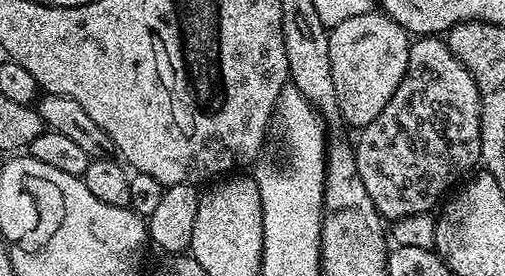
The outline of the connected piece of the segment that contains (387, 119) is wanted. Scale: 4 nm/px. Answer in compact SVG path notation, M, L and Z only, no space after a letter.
M440 36L417 37L409 46L407 71L395 87L395 95L387 99L387 107L371 119L355 137L359 179L371 195L371 203L386 222L400 217L417 217L437 201L445 185L456 177L464 178L481 159L481 96L475 79L459 63L456 55Z

